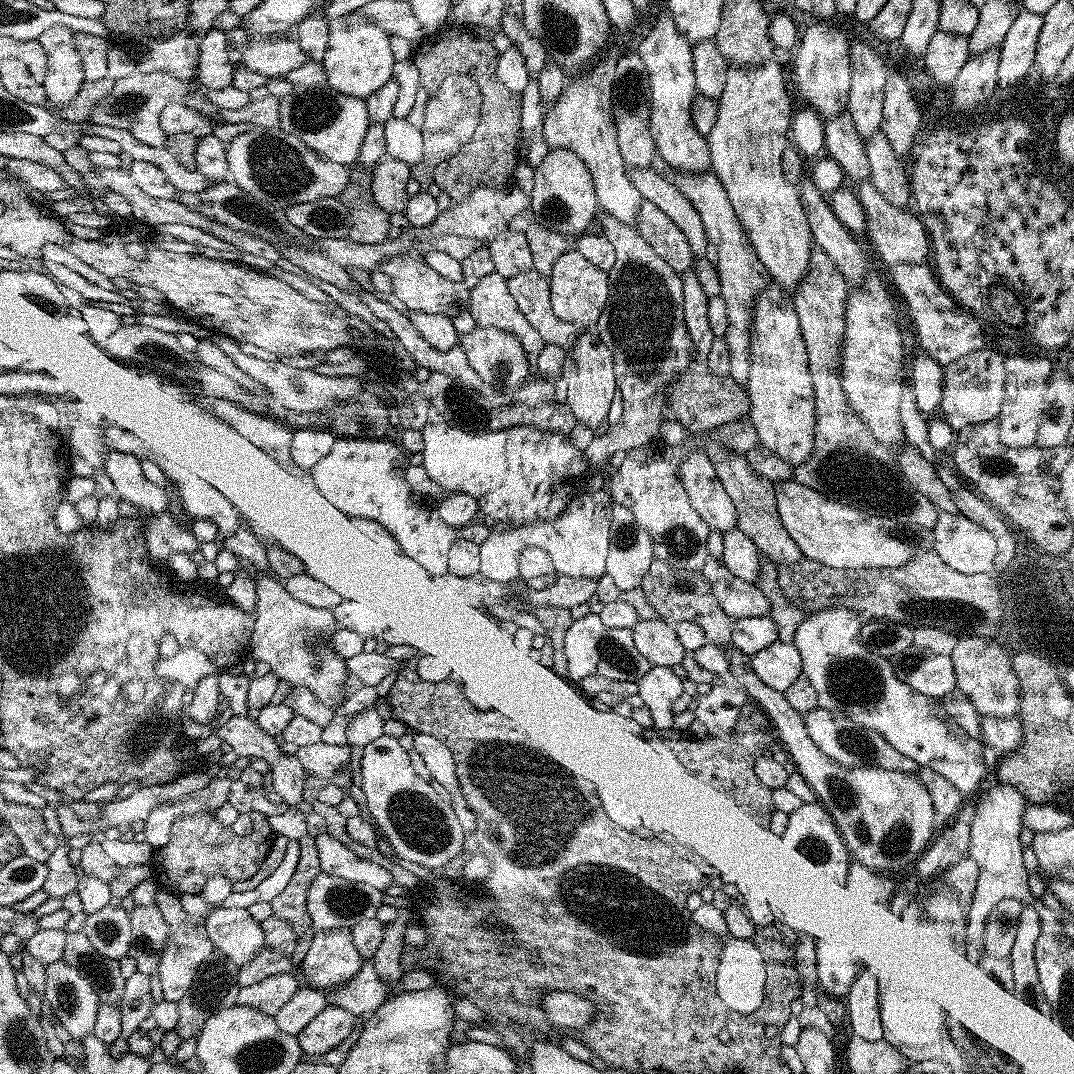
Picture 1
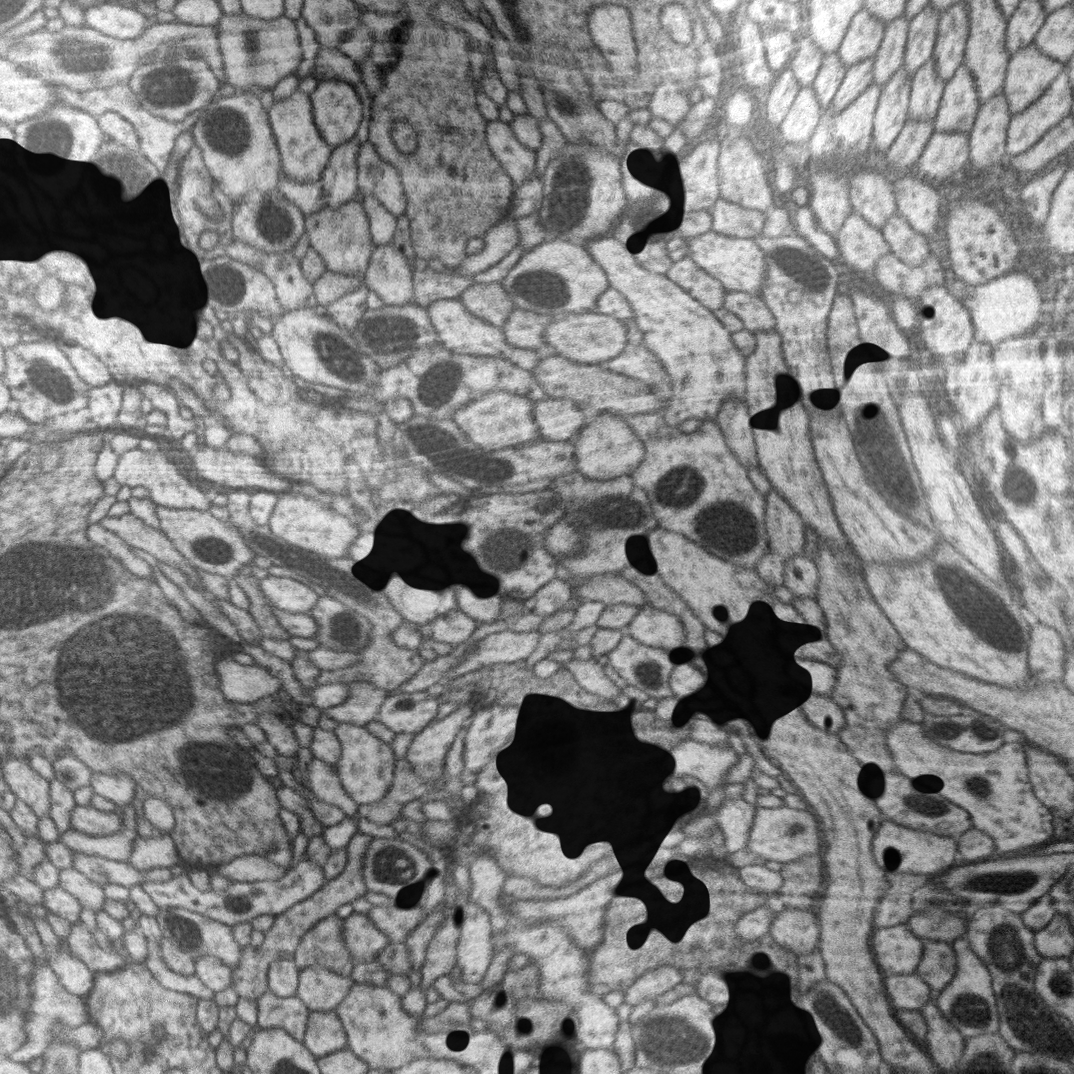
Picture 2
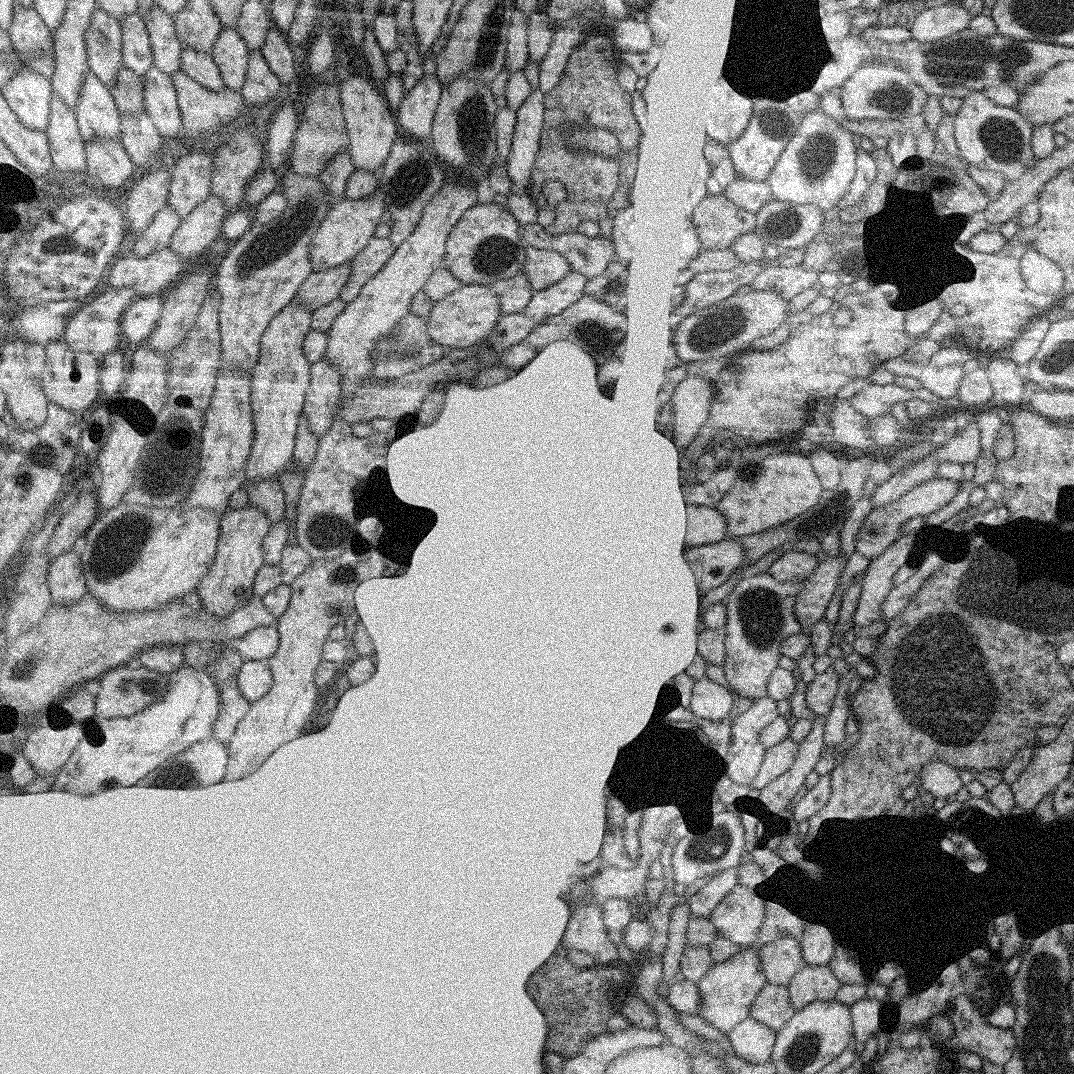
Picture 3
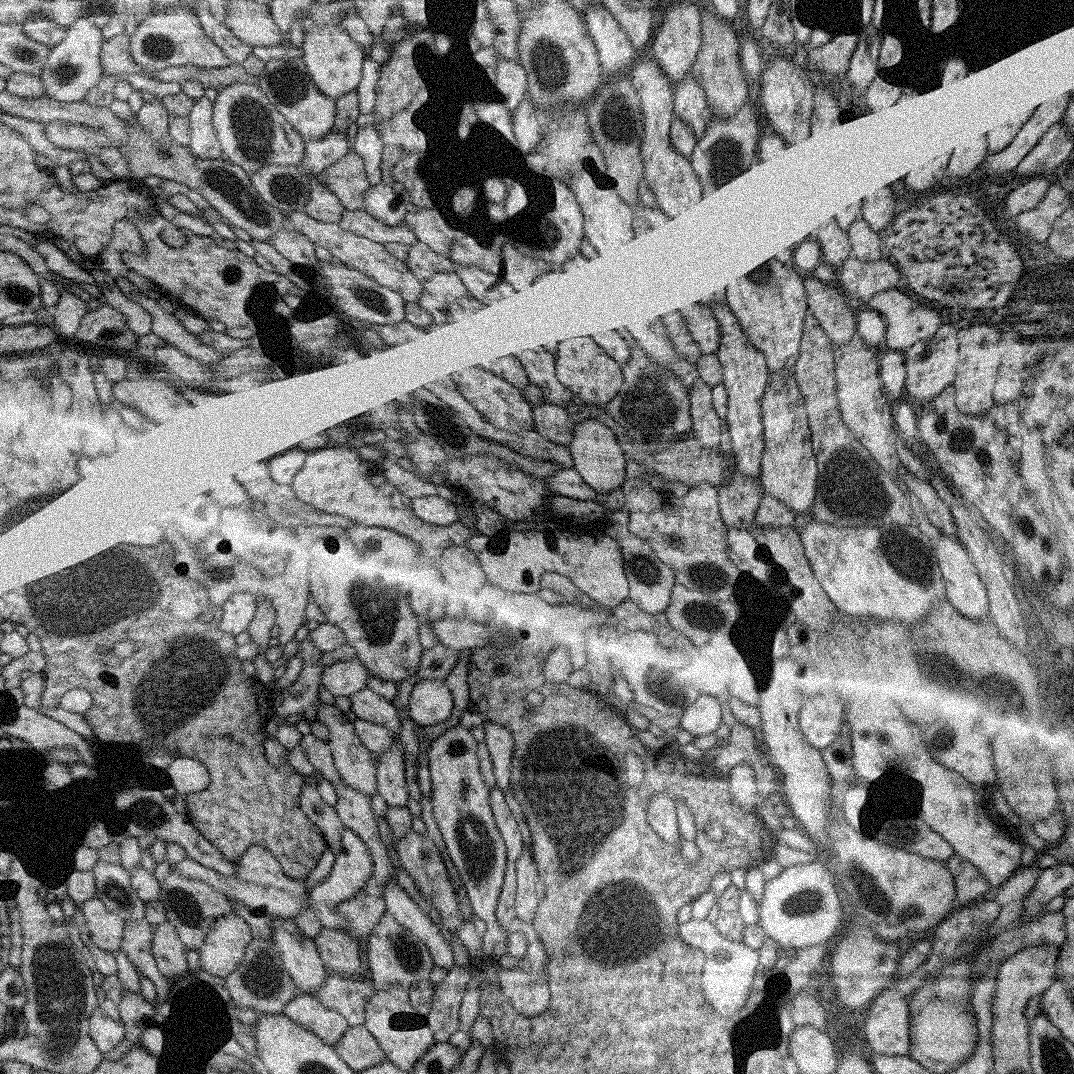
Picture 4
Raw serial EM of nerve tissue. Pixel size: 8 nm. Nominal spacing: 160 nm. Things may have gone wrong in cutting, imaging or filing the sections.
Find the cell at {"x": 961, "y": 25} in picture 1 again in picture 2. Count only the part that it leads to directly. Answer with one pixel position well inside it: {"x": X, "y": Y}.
{"x": 926, "y": 92}

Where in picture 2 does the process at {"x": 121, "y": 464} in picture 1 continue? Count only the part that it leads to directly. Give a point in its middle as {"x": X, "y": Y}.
{"x": 213, "y": 544}

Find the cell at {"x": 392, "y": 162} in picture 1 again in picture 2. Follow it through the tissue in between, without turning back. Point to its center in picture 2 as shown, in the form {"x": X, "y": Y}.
{"x": 345, "y": 241}

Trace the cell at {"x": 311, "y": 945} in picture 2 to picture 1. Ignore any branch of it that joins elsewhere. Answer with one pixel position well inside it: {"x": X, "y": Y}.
{"x": 279, "y": 935}

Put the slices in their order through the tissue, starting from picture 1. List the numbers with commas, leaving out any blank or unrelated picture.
1, 4, 3, 2

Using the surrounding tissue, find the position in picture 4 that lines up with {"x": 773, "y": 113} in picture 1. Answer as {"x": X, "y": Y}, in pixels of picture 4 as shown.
{"x": 744, "y": 128}

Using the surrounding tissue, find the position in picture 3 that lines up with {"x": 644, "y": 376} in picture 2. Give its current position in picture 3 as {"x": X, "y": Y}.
{"x": 405, "y": 368}

